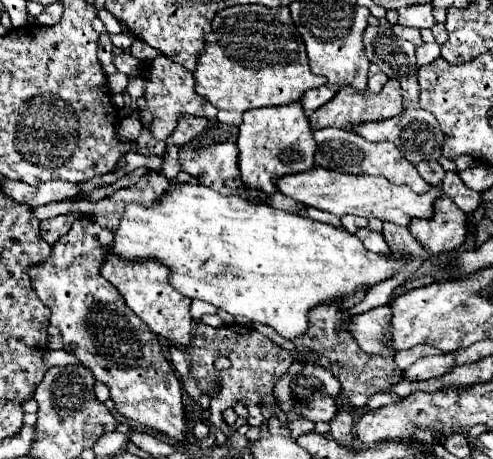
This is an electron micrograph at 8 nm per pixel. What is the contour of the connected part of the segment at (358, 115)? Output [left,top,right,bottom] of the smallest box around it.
[308,78,402,130]

